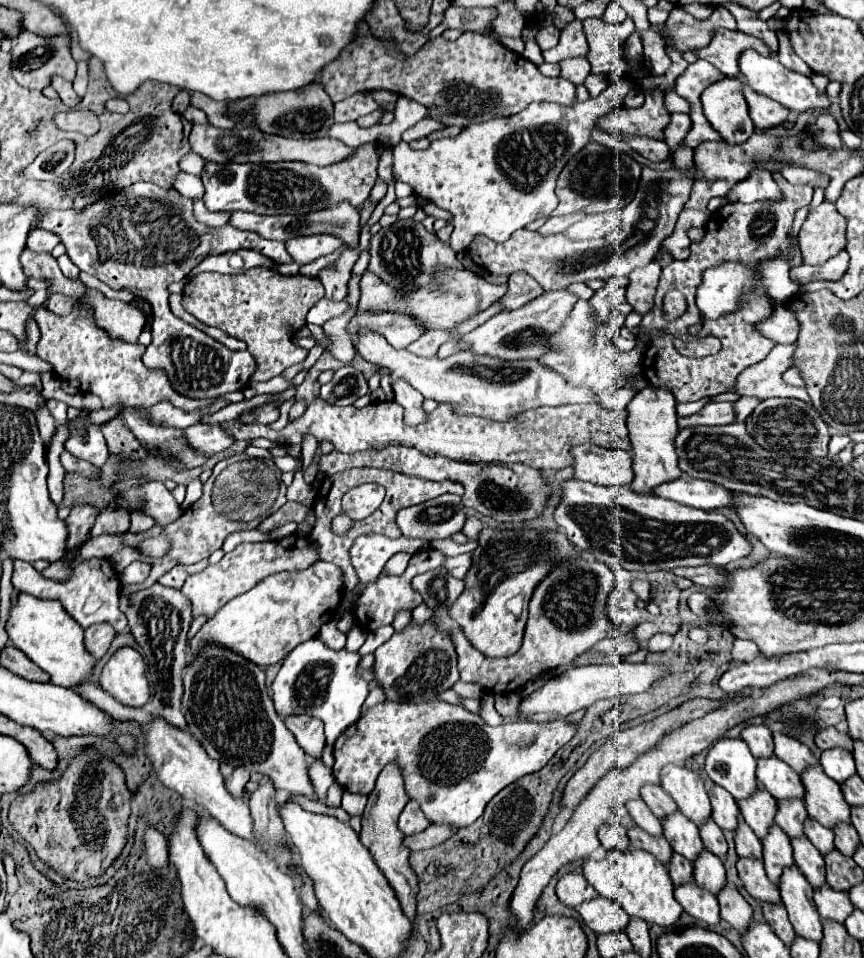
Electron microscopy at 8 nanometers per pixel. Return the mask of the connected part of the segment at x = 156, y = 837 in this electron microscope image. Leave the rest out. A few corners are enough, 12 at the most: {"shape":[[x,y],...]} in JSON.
{"shape":[[156,829],[144,835],[148,863],[154,869],[168,865],[168,845]]}

